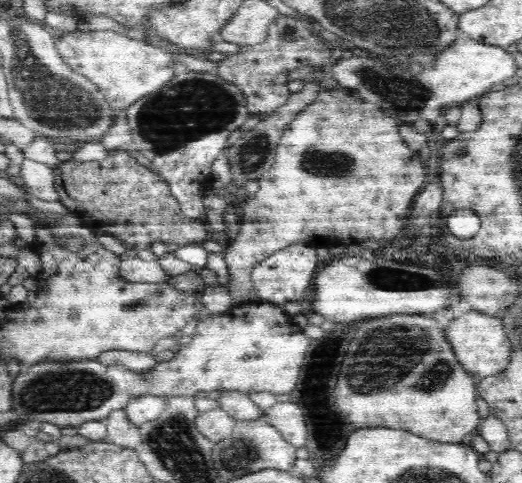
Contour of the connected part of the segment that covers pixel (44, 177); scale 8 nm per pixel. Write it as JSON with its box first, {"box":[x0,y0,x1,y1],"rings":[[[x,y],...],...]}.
{"box":[21,158,59,202],"rings":[[[24,158],[21,177],[24,178],[28,191],[36,198],[48,202],[59,200],[54,186],[54,176],[56,168]]]}

